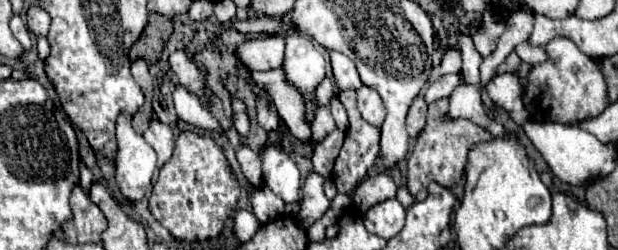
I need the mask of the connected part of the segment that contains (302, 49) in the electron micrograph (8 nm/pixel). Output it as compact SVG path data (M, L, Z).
M289 34L287 48L285 48L285 62L283 70L287 72L287 80L293 82L307 98L307 120L313 120L315 112L315 98L313 90L317 88L319 80L325 76L325 58L313 46L311 38L305 34Z

